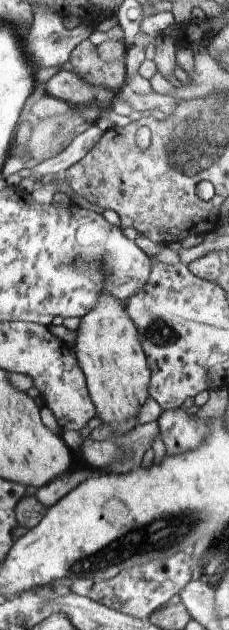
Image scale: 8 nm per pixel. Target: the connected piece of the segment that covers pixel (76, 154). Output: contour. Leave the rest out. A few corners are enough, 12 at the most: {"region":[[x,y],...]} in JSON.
{"region":[[93,126],[52,159],[35,163],[21,186],[30,193],[35,180],[67,170],[83,160],[105,131]]}

